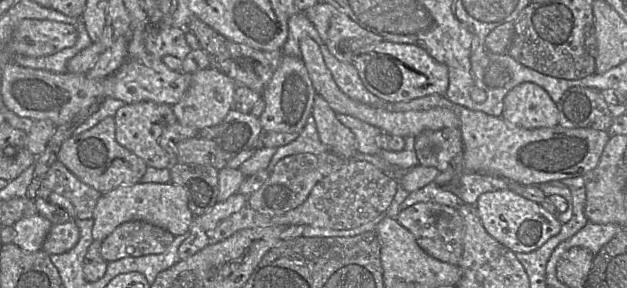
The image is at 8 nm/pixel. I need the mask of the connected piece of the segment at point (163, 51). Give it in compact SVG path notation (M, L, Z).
M158 26L155 29L148 27L145 39L146 50L149 54L162 60L170 55L182 61L192 51L186 42L186 28L173 26Z

